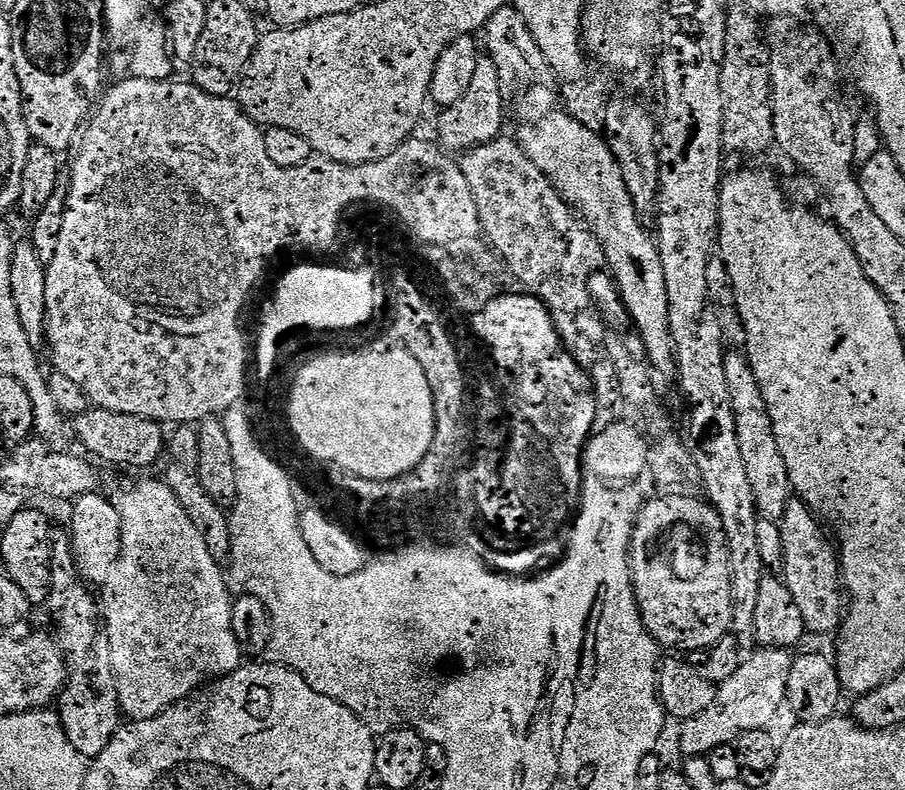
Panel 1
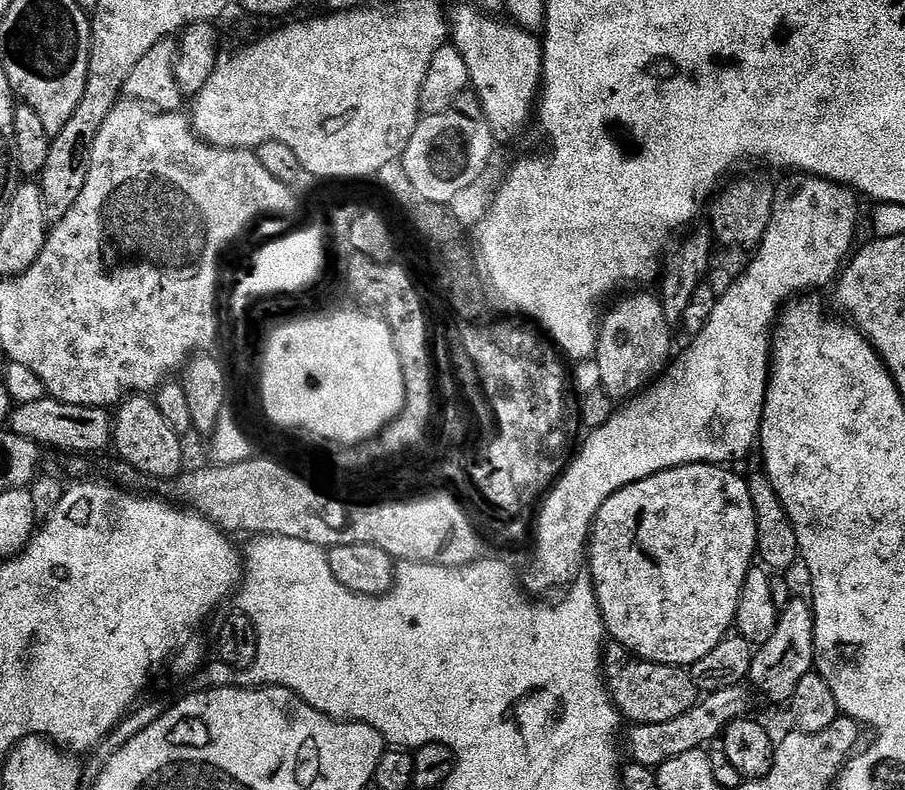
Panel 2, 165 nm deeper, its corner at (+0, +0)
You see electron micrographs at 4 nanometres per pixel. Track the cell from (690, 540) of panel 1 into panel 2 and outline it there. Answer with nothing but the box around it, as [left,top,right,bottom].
[586,464,758,668]

